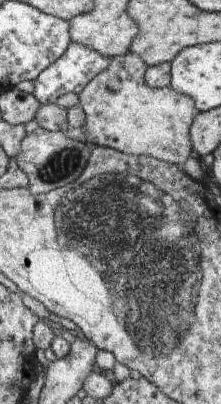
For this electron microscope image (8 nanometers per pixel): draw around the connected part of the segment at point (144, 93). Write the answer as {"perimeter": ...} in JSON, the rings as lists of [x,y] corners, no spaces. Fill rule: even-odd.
{"perimeter":[[[127,53],[111,59],[108,68],[98,73],[79,93],[85,115],[83,128],[93,139],[92,145],[183,164],[193,155],[191,125],[197,113],[195,102],[169,86],[149,87],[144,80],[147,65],[137,54]],[[109,81],[120,81],[115,91],[109,89]]]}

